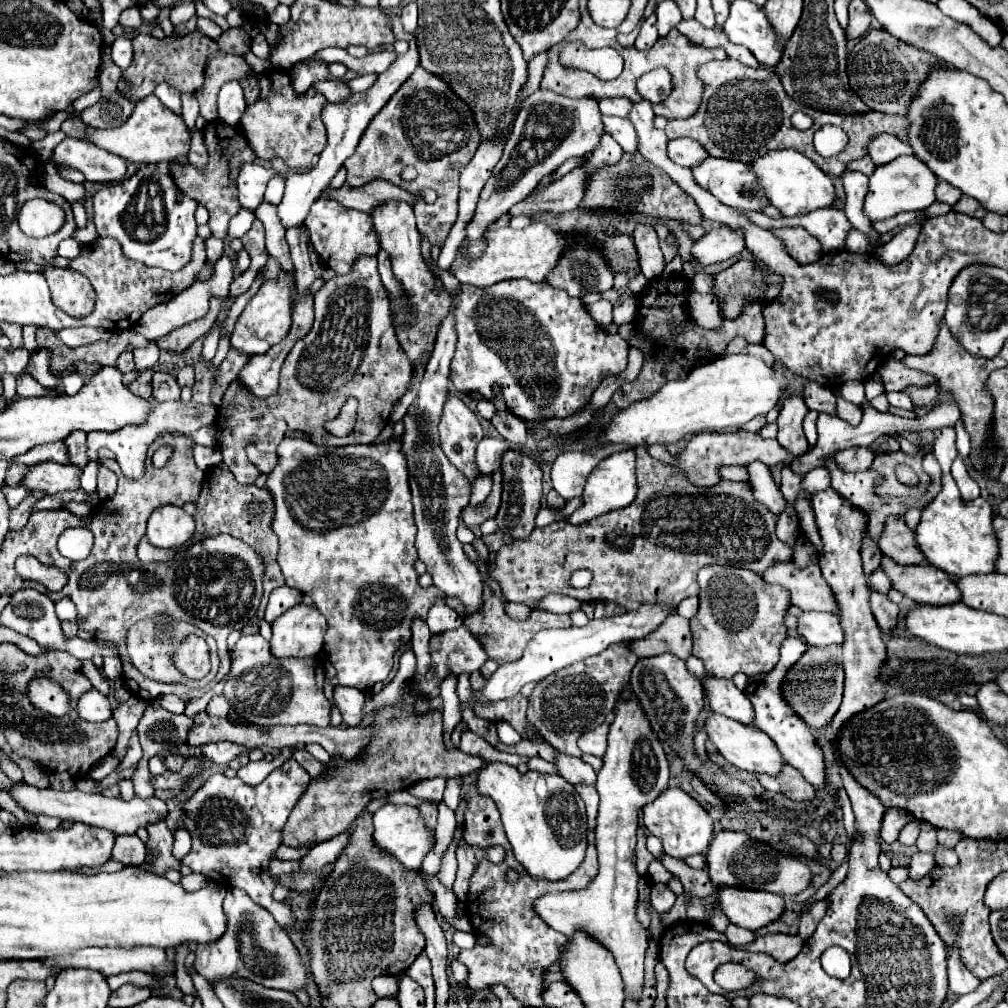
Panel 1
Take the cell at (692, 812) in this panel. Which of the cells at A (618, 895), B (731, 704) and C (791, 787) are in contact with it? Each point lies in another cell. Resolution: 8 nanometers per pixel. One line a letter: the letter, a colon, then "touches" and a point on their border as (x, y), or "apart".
A: touches (653, 799)
B: apart
C: apart

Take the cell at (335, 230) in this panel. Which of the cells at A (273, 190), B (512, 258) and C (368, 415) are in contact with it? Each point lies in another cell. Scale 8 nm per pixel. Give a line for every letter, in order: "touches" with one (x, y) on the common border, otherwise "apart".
A: apart
B: apart
C: touches (354, 265)

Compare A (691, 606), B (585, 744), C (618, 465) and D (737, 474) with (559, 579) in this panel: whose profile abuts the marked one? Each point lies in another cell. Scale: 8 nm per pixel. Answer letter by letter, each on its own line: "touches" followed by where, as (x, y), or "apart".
A: touches (686, 598)
B: apart
C: touches (605, 512)
D: touches (733, 481)

